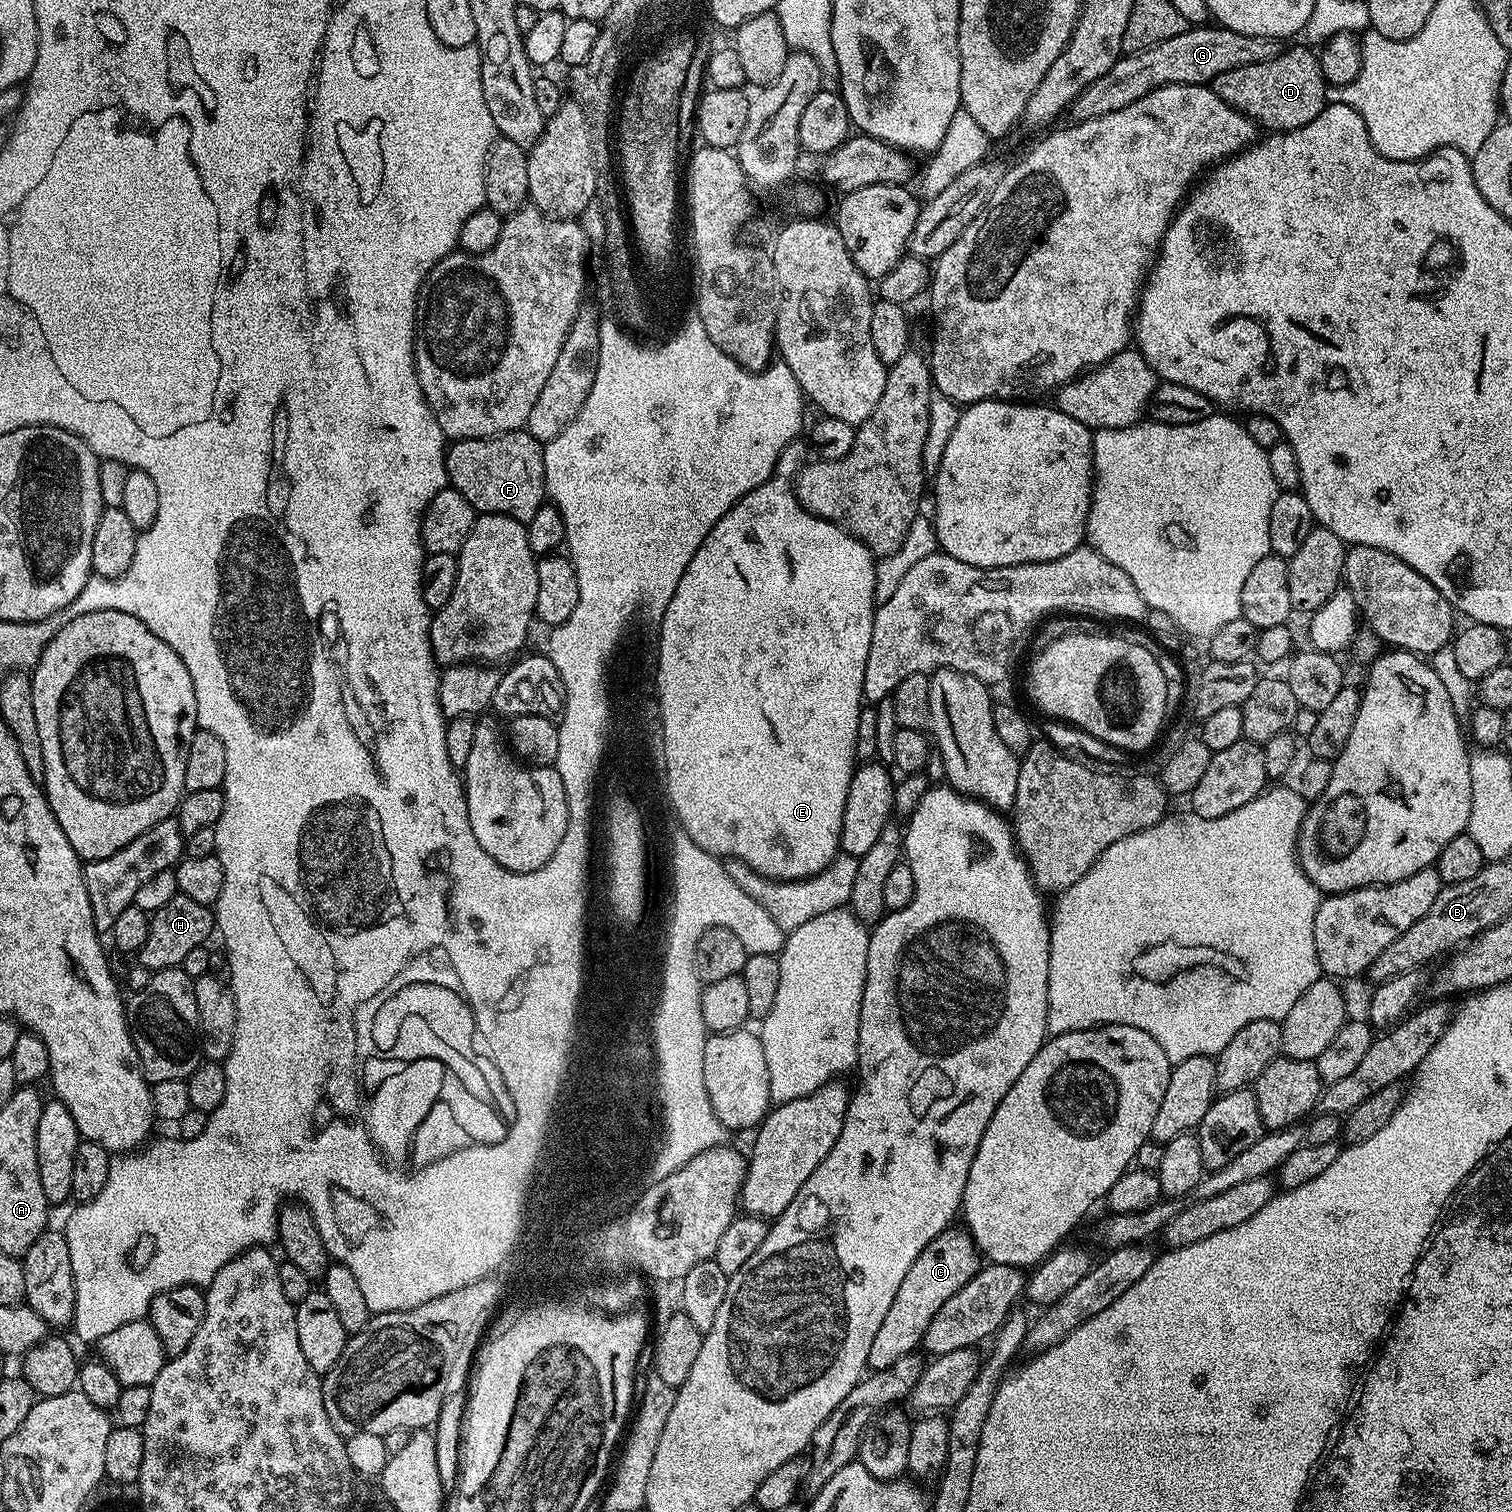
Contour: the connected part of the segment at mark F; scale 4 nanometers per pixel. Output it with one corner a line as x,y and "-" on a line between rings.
526,430
503,432
501,436
490,436
487,440
457,440
449,443
444,453
444,465
448,471
449,485
456,488
477,513
506,514
515,520
527,522
534,518
534,514
538,514
541,504
545,503
544,449
541,441
535,440

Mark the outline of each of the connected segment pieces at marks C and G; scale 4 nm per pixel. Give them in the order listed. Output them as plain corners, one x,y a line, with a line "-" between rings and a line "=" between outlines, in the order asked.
949,1228
932,1239
926,1250
914,1260
909,1273
902,1278
894,1302
886,1312
886,1318
874,1334
873,1345
867,1355
868,1368
871,1371
888,1369
898,1359
911,1355
922,1343
934,1314
979,1272
982,1260
979,1248
971,1235
965,1231
=
1189,26
1175,38
1166,38
1166,42
1121,55
1114,66
1106,70
1106,74
1087,84
1082,94
1078,94
1071,106
1070,116
1076,122
1098,118
1102,114
1122,110
1122,106
1130,106
1130,102
1138,102
1138,98
1146,98
1146,94
1171,84
1208,86
1214,78
1218,78
1218,74
1226,74
1226,70
1238,70
1242,66
1254,66
1254,62
1268,62
1270,58
1282,54
1285,47
1284,40
1238,34
1219,26

